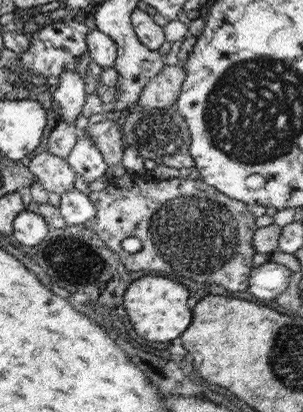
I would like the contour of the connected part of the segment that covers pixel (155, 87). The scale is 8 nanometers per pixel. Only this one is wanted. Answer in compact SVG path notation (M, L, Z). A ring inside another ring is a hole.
M179 64L164 65L158 75L142 88L136 104L146 109L162 109L174 105L180 94L182 80L184 70Z

